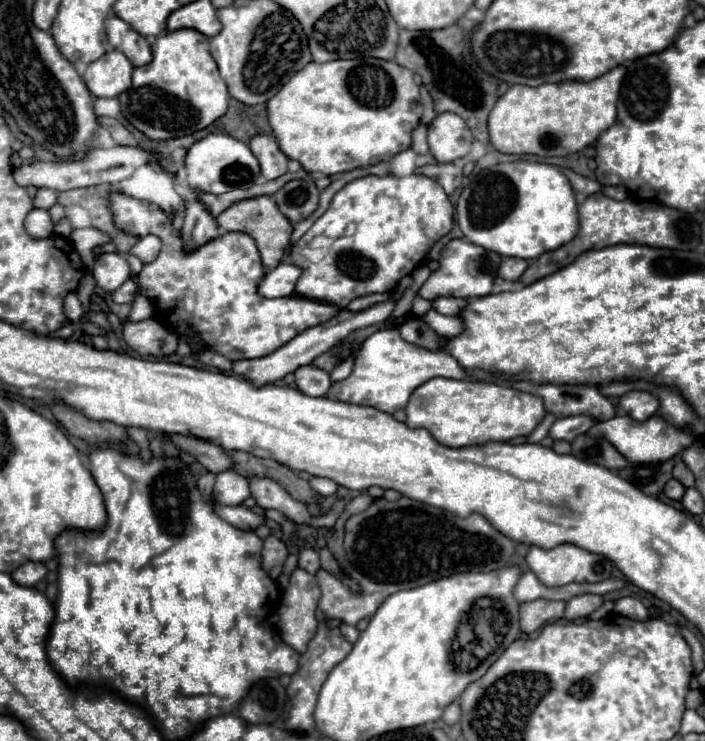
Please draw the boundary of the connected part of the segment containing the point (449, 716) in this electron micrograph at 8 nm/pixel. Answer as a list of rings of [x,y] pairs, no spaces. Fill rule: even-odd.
[[[453,701],[453,703],[445,709],[445,713],[443,713],[443,721],[445,721],[447,725],[457,725],[459,719],[461,719],[461,707],[459,707],[457,701]]]

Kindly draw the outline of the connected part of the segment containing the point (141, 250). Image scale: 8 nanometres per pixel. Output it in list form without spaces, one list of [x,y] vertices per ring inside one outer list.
[[[147,235],[147,237],[141,237],[141,239],[133,245],[133,249],[131,249],[129,253],[131,253],[131,255],[137,255],[143,263],[151,263],[153,259],[157,259],[159,251],[161,251],[161,241],[159,241],[159,237]]]

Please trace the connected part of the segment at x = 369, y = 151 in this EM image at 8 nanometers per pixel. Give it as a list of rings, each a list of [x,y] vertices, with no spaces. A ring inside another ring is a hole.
[[[351,59],[309,63],[297,71],[273,99],[267,103],[267,117],[281,151],[303,165],[307,173],[337,175],[361,167],[371,167],[389,161],[393,155],[409,149],[411,131],[419,125],[421,105],[419,87],[413,81],[413,71],[383,59]]]

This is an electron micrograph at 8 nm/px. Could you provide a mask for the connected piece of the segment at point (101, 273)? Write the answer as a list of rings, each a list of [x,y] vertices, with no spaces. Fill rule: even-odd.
[[[119,253],[99,255],[93,265],[93,277],[95,277],[97,287],[101,287],[107,293],[113,293],[131,277],[125,255],[119,255]]]

